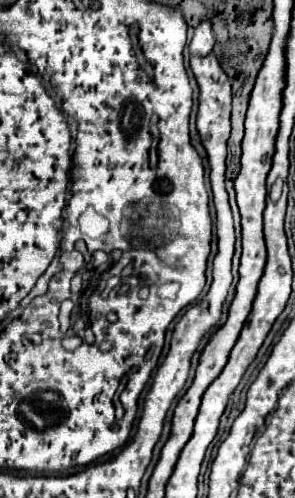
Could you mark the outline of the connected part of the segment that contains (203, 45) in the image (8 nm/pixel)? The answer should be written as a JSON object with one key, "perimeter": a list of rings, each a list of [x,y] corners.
{"perimeter":[[[205,20],[197,28],[197,32],[195,32],[195,36],[189,44],[189,50],[191,50],[191,54],[209,54],[213,44],[215,44],[215,38],[213,38],[213,32],[211,32],[211,24]]]}

